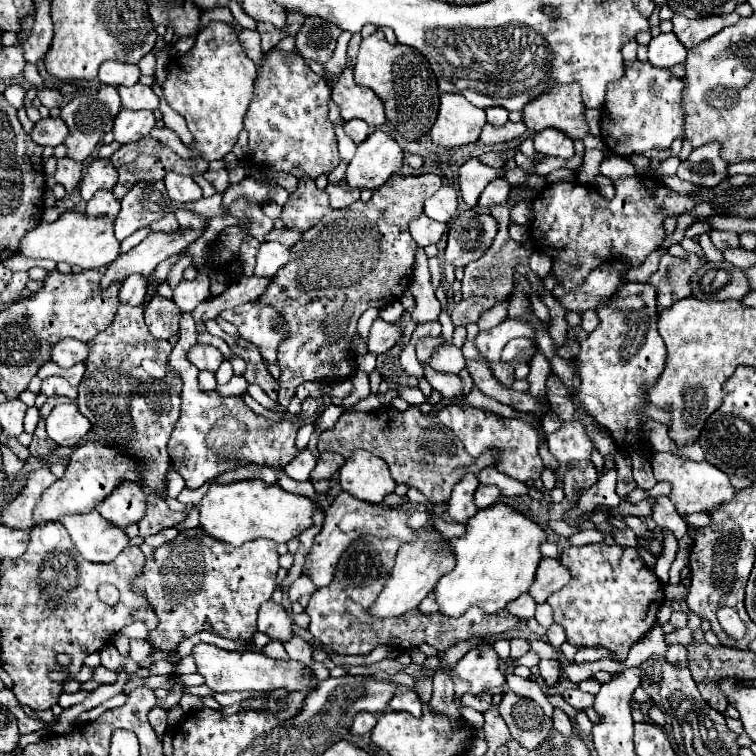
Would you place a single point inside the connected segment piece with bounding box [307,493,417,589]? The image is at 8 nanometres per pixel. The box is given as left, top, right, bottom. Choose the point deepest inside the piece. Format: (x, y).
(348, 518)

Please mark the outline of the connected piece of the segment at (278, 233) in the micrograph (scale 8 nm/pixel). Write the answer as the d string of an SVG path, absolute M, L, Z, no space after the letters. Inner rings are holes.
M273 229L269 235L267 235L267 241L279 241L287 247L291 247L293 243L297 243L301 239L301 231L297 229Z

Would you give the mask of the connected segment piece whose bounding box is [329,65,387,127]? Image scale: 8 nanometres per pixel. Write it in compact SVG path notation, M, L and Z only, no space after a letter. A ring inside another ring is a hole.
M345 65L343 73L335 77L329 85L331 85L331 99L339 105L341 117L345 121L363 119L371 127L379 127L387 121L381 99L371 89L359 87L353 81L353 69L349 65Z

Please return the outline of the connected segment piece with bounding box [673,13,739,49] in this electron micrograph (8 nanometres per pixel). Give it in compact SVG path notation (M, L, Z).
M729 13L729 15L711 15L711 17L697 17L697 19L689 19L685 15L675 15L673 17L673 33L677 35L677 39L687 47L695 47L697 43L713 37L715 33L719 33L723 27L729 27L733 23L739 21L737 13Z

